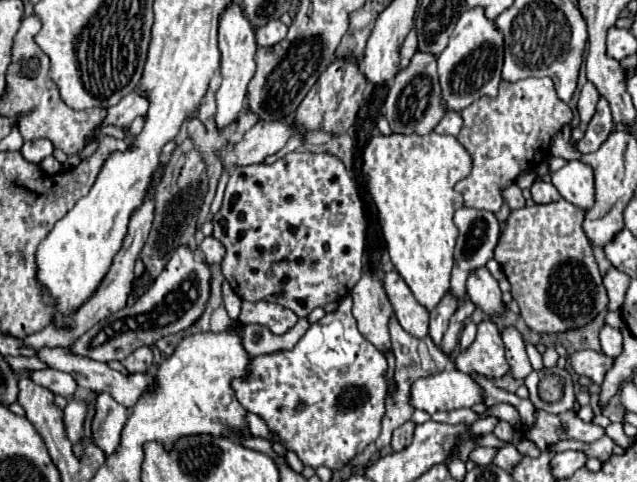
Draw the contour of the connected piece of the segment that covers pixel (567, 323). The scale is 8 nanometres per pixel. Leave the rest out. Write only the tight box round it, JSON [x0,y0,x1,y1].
[494,199,608,333]

